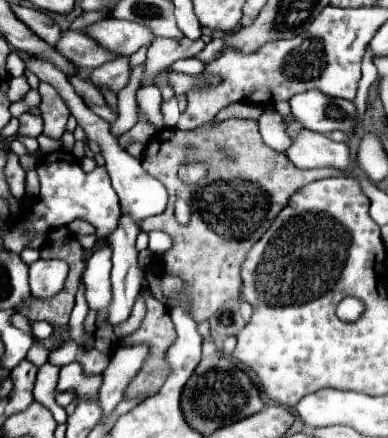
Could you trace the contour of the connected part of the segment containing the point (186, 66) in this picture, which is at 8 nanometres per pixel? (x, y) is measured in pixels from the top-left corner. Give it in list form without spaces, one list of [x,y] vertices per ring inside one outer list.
[[[189,58],[189,60],[177,60],[175,64],[169,66],[167,72],[173,72],[173,70],[177,70],[177,72],[187,72],[187,74],[199,74],[199,72],[203,70],[203,64],[201,64],[199,60],[195,60],[195,58]]]

